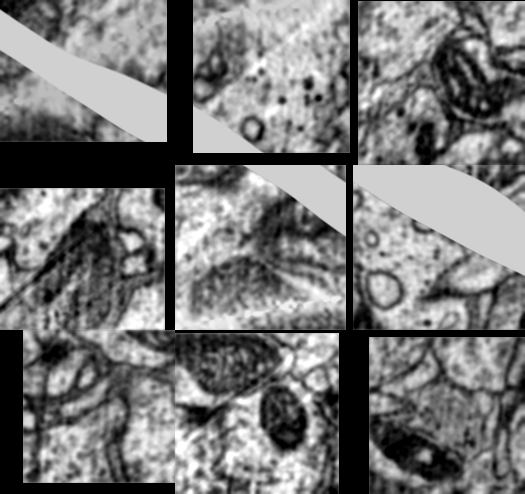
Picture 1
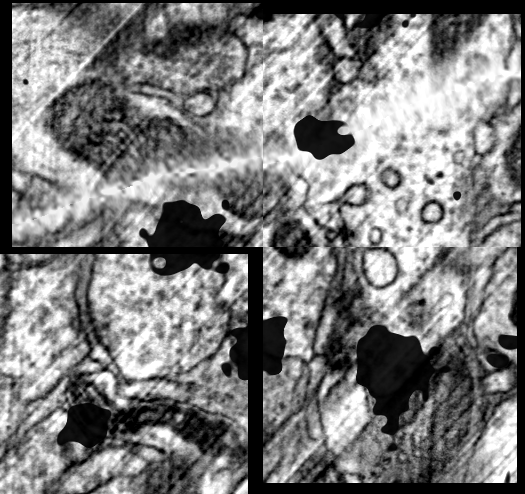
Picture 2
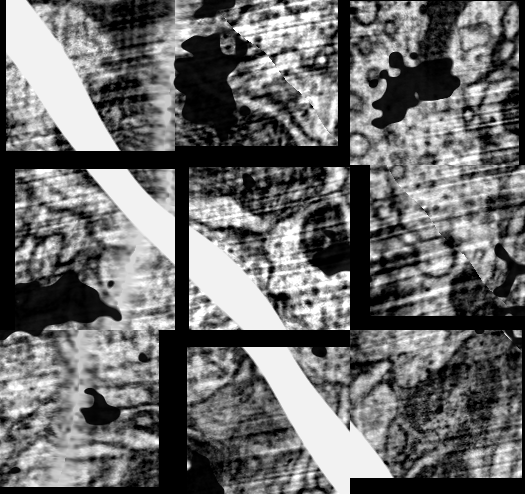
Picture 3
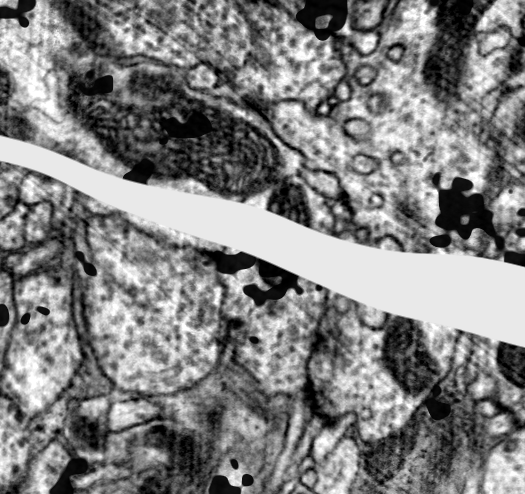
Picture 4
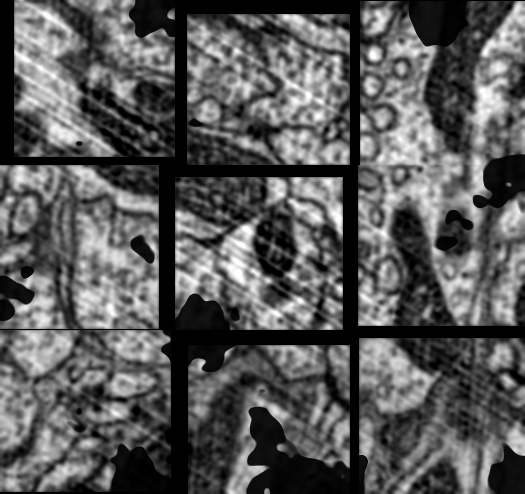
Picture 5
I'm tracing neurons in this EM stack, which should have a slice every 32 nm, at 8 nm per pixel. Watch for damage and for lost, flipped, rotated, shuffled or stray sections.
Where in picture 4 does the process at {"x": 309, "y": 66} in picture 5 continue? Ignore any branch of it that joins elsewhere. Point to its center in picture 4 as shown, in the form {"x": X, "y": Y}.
{"x": 300, "y": 64}

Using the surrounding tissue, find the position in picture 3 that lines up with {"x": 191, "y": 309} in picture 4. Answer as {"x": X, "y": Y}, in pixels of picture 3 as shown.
{"x": 205, "y": 308}

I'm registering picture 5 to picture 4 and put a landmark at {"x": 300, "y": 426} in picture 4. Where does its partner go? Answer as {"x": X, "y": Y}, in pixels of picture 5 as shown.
{"x": 320, "y": 412}

